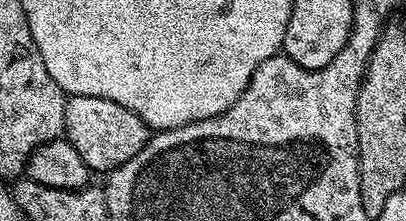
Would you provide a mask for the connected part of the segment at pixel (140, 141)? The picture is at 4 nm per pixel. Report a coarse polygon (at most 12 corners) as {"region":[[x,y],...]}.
{"region":[[68,95],[63,136],[109,174],[147,145],[137,113]]}

